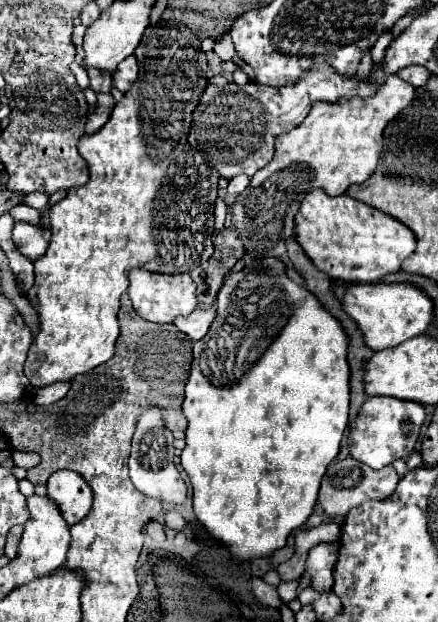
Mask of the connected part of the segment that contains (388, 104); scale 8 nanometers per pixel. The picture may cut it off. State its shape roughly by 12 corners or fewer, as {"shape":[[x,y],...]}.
{"shape":[[415,97],[317,101],[233,203],[247,253],[283,257],[313,189],[365,181],[383,131]]}

